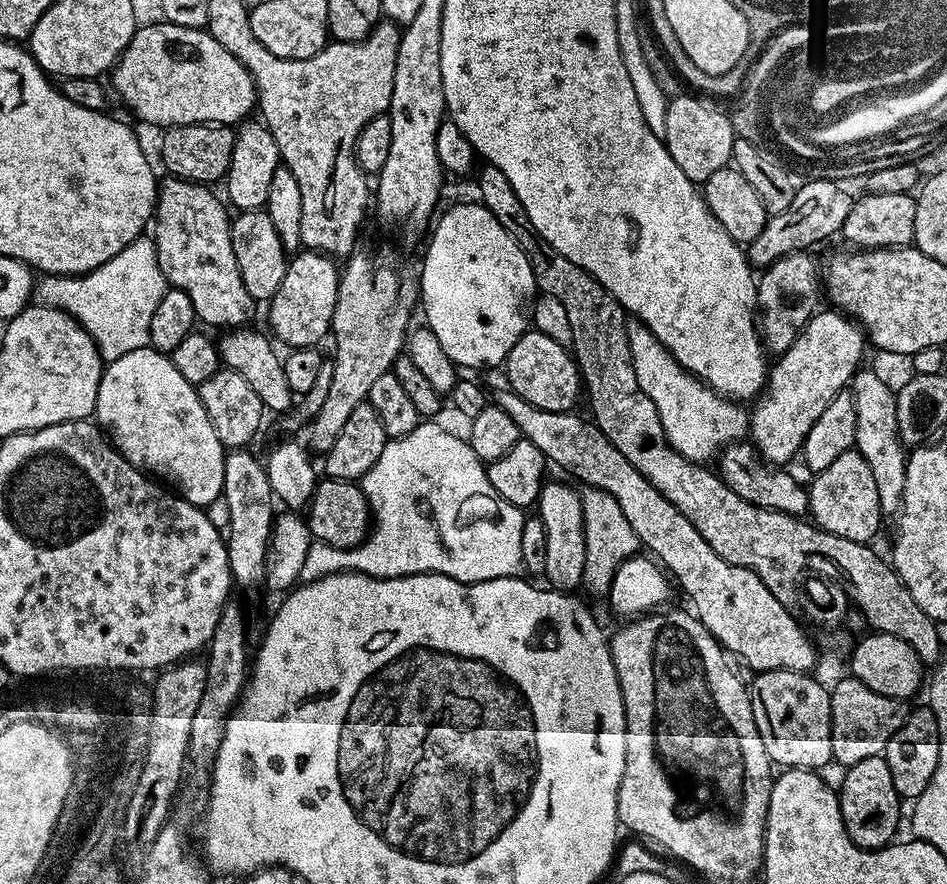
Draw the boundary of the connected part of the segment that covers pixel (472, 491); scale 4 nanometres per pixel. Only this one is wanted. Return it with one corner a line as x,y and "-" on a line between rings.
422,422
410,434
389,439
378,454
378,462
358,483
368,500
372,514
370,531
356,548
332,548
313,541
302,566
300,578
308,583
336,572
361,572
374,578
413,576
419,572
437,572
463,584
477,584
483,580
497,580
500,576
521,575
522,534
504,528
500,516
488,505
490,489
485,465
470,461
468,441
463,435
447,432
440,422

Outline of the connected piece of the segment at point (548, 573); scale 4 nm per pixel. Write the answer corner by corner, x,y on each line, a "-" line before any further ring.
545,483
534,508
543,529
546,530
546,570
543,579
555,591
569,594
577,591
584,582
586,570
586,538
584,537
584,511
580,501
581,493
571,488
573,485

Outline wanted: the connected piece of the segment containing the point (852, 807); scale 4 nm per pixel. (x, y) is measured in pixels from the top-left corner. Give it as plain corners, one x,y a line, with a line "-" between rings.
883,755
862,758
862,762
847,765
844,781
838,784
842,822
859,848
886,848
897,839
896,827
900,824
902,797
894,790
894,778
890,778
890,766

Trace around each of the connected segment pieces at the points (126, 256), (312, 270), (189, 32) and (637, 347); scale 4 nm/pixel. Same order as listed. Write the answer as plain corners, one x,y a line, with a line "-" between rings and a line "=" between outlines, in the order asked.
141,238
130,242
118,254
114,254
110,262
102,262
102,266
84,276
41,275
34,284
34,300
37,305
57,308
76,317
96,343
101,361
111,362
122,358
122,354
130,354
130,350
149,347
150,318
154,318
154,310
158,307
158,302
162,302
165,290
166,281
158,266
156,245
151,239
=
301,250
289,259
286,278
282,278
278,294
274,294
267,305
268,324
273,332
271,335
281,345
289,344
287,347
292,350
310,348
319,345
319,340
331,333
341,274
336,264
333,257
311,250
=
159,22
160,24
148,24
145,26
137,27
136,33
132,35
130,38
130,42
126,46
126,50
120,55
120,59
117,60
115,68
112,69
110,73
110,79
112,79
111,87
114,89
116,87
116,92
120,95
120,100
125,104
126,107
129,108
130,111
133,112
134,115
137,116
140,120
145,120
148,124
161,124
161,129
167,130
169,128
176,127
177,124
227,124
229,126
239,125
241,122
249,119
253,115
254,109
258,104
258,97
256,94
256,87
254,86
254,82
252,81
252,75
246,70
246,66
242,62
238,62
238,58
234,58
234,54
230,54
230,50
225,50
222,46
222,42
214,42
214,38
212,35
202,28
187,28
186,26
174,26
173,24
167,22
=
629,319
628,341
634,374
638,374
638,386
642,386
646,398
654,402
658,418
662,420
664,437
678,454
693,462
708,462
712,455
713,459
729,444
743,441
749,435
749,413
743,412
737,401
721,396
692,373
685,372
641,320

